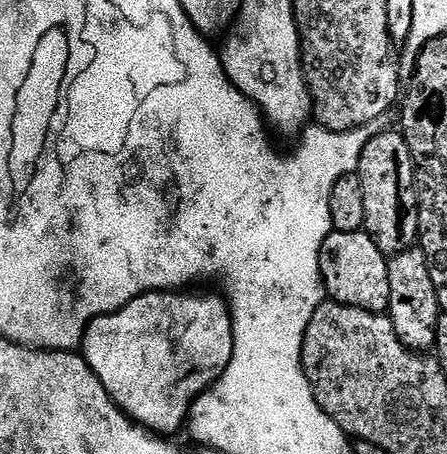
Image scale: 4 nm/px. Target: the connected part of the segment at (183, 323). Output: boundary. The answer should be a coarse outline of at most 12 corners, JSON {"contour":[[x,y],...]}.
{"contour":[[155,291],[80,346],[119,409],[187,424],[234,350],[214,293]]}

